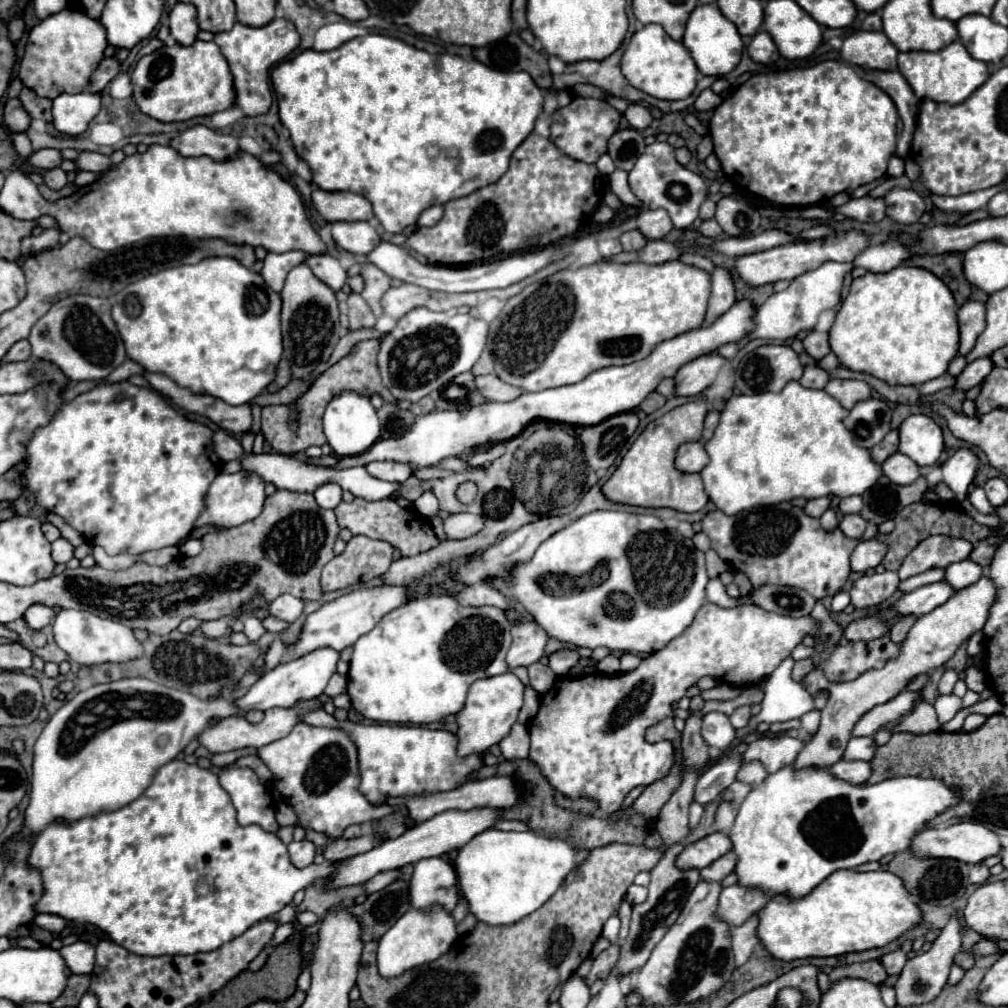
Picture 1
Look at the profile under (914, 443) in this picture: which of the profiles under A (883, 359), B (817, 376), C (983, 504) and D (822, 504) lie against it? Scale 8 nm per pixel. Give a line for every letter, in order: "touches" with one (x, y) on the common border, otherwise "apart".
A: apart
B: apart
C: apart
D: apart

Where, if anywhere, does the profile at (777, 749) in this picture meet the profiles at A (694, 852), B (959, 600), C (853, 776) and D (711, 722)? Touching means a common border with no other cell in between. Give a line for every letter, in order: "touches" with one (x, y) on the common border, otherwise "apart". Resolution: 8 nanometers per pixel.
A: apart
B: touches (799, 751)
C: apart
D: apart

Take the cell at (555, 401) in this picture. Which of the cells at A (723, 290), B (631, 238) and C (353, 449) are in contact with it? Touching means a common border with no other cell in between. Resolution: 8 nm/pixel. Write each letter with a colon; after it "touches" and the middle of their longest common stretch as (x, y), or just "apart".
A: touches (720, 316)
B: apart
C: touches (362, 452)

